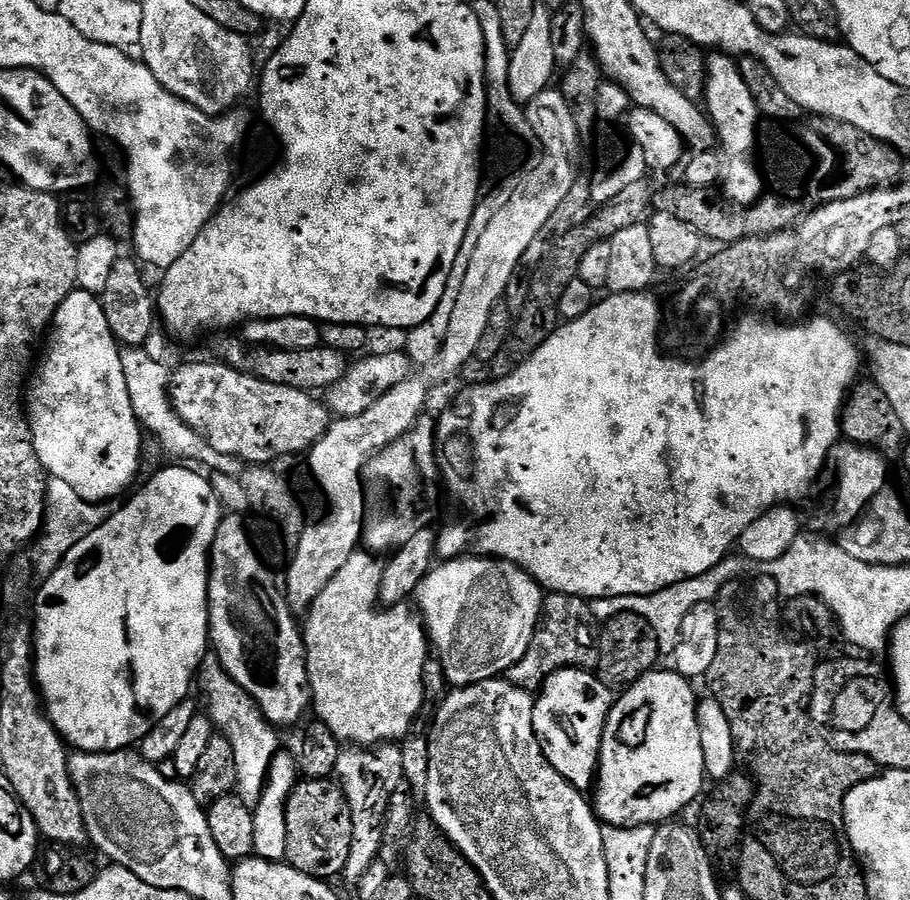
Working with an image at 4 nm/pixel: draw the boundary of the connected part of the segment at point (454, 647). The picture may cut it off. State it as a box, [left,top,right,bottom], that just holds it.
[414,554,545,688]

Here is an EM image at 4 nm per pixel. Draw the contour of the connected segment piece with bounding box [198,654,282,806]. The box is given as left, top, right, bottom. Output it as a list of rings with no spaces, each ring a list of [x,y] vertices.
[[[214,654],[205,656],[204,661],[200,663],[198,688],[204,691],[204,700],[208,703],[206,715],[211,718],[213,725],[220,727],[221,724],[224,727],[221,728],[223,735],[228,737],[234,750],[235,795],[240,796],[242,802],[254,806],[264,793],[264,784],[268,780],[272,759],[282,748],[279,738],[276,737],[277,729],[269,724],[254,698],[250,698],[250,694],[246,694],[246,690],[242,690],[242,686],[238,686],[234,678],[230,678],[230,674]]]

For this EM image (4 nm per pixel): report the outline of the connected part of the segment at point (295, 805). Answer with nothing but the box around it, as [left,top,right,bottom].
[286,778,354,882]

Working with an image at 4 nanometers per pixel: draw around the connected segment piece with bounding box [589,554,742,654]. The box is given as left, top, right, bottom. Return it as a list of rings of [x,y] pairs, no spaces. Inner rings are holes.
[[[732,554],[724,559],[721,564],[714,566],[714,570],[710,570],[698,578],[678,582],[674,586],[662,589],[661,592],[655,592],[649,596],[612,596],[610,599],[598,599],[591,601],[589,608],[593,619],[600,622],[607,622],[613,617],[621,615],[646,618],[650,622],[650,626],[654,626],[654,630],[658,634],[661,653],[672,654],[675,653],[680,641],[682,618],[686,618],[686,614],[690,614],[690,610],[694,610],[694,606],[713,603],[718,593],[722,590],[722,586],[726,586],[731,580],[741,579],[740,564],[742,565],[741,557]]]

